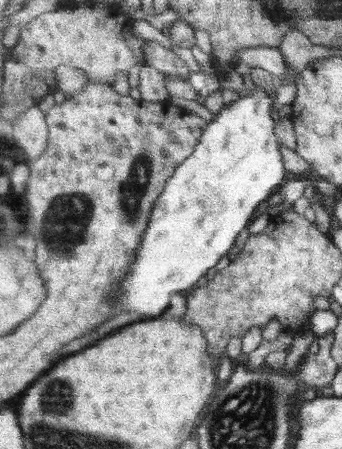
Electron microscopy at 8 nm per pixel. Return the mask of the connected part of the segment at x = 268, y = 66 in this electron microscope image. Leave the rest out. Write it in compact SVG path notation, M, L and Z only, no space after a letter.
M255 47L240 50L237 57L241 62L253 67L265 69L275 75L279 80L283 81L287 75L287 61L285 55L280 51L280 48L271 47Z

